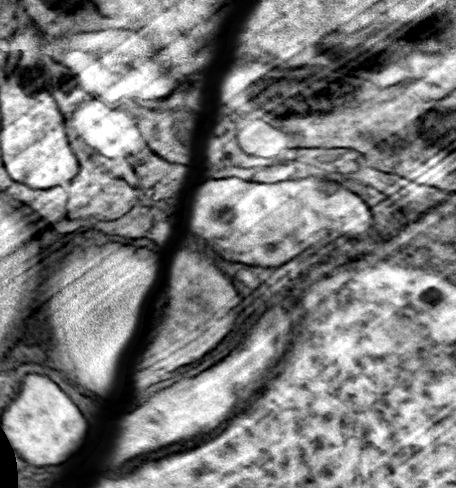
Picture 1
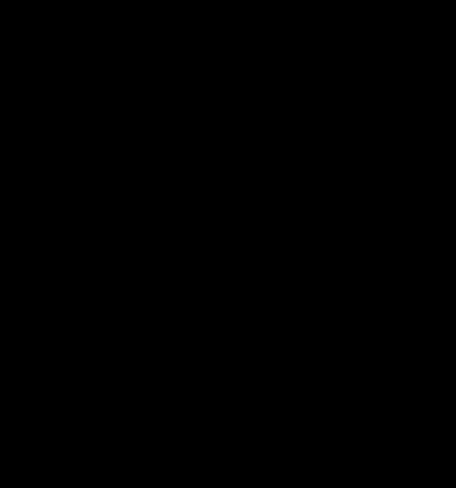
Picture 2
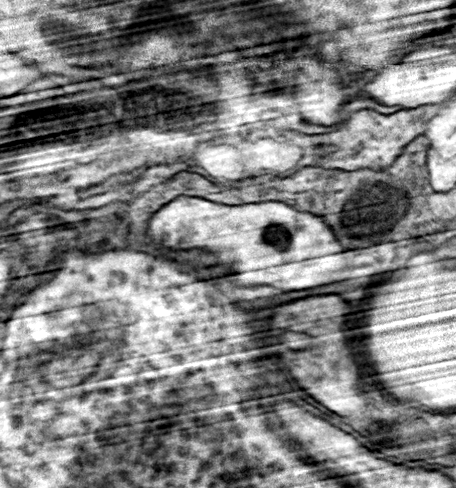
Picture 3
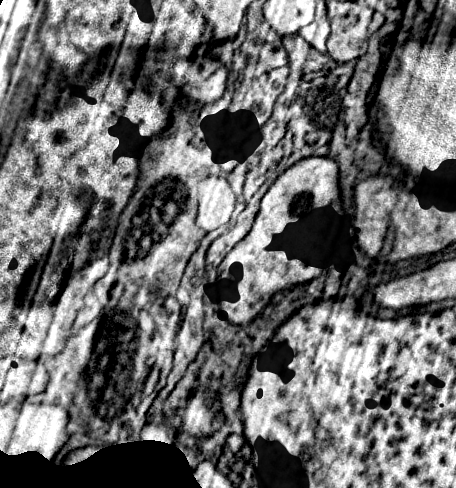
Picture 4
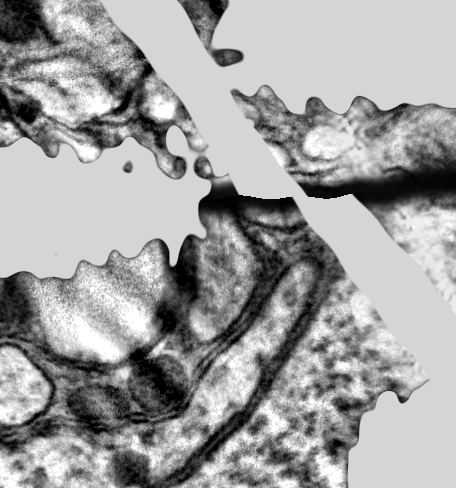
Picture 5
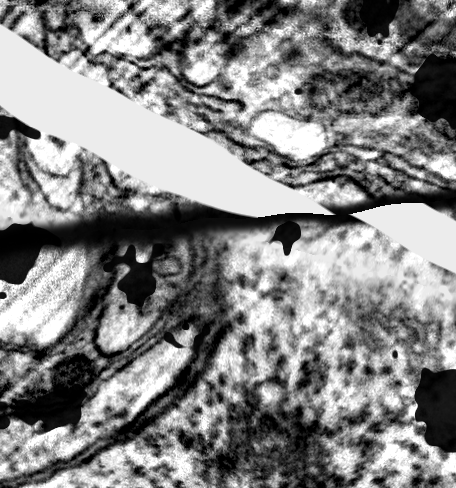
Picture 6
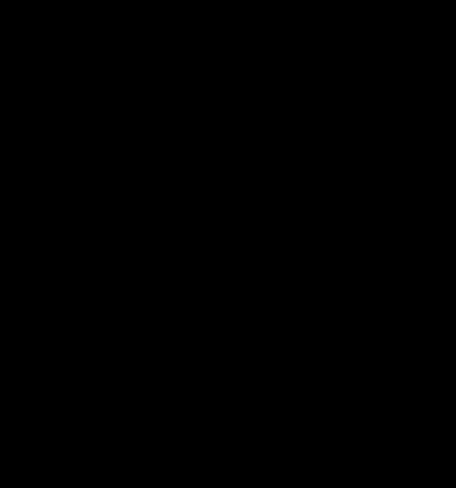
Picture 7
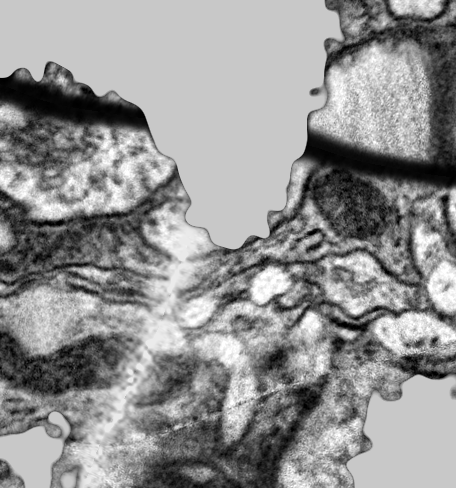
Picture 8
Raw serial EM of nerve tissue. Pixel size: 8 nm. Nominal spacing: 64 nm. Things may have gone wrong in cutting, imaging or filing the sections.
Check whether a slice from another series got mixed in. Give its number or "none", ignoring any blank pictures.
none

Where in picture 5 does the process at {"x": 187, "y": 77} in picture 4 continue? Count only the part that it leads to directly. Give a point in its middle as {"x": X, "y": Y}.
{"x": 160, "y": 95}

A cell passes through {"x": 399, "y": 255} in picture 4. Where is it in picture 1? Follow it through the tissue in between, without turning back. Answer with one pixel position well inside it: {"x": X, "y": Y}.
{"x": 198, "y": 297}

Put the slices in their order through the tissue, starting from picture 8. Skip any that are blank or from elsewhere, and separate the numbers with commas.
8, 3, 6, 4, 1, 5

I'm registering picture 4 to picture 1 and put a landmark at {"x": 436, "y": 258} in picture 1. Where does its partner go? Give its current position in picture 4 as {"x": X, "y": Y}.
{"x": 236, "y": 398}

